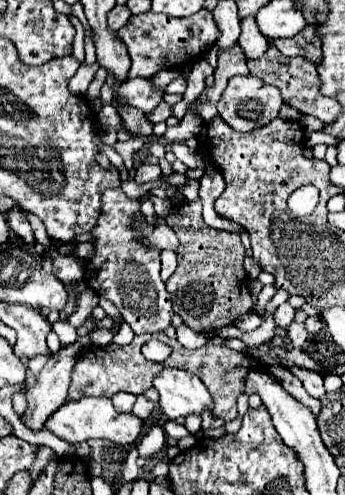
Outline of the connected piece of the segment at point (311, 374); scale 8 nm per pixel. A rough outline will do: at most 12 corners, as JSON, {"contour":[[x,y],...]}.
{"contour":[[295,368],[313,398],[325,394],[323,378],[315,370]]}

